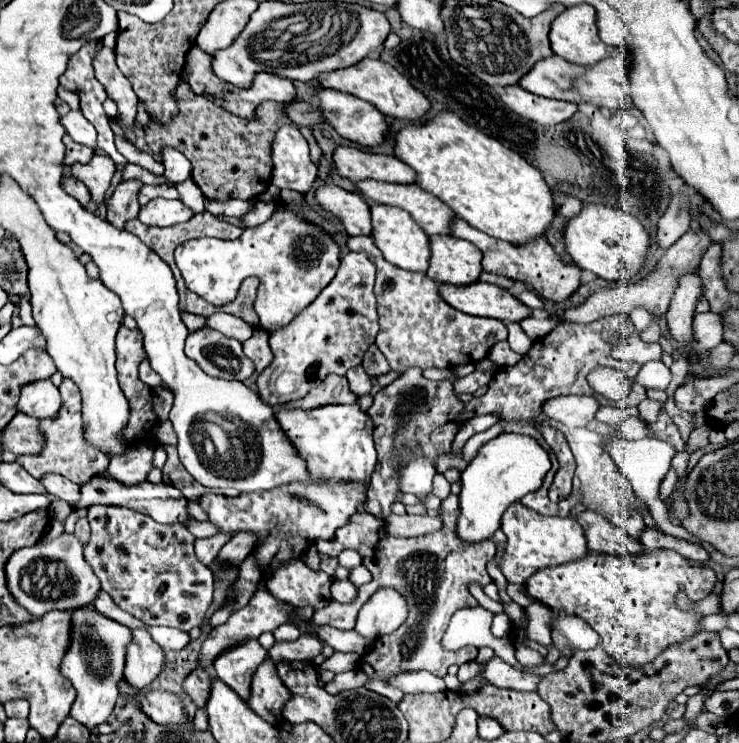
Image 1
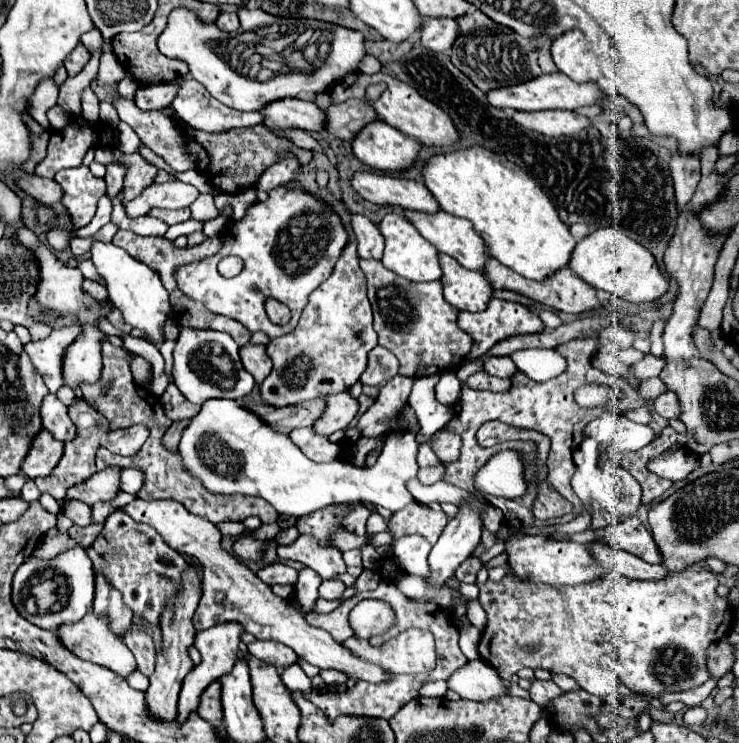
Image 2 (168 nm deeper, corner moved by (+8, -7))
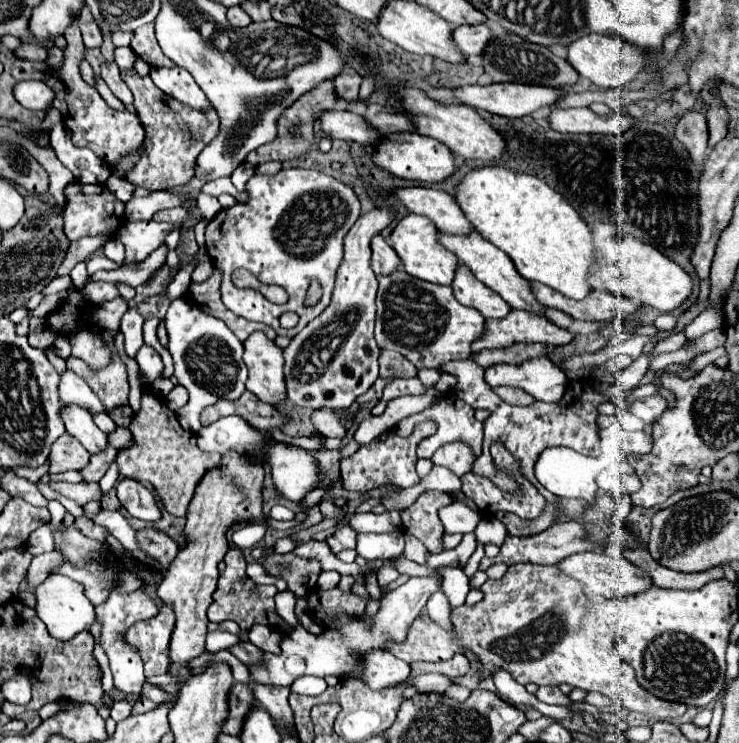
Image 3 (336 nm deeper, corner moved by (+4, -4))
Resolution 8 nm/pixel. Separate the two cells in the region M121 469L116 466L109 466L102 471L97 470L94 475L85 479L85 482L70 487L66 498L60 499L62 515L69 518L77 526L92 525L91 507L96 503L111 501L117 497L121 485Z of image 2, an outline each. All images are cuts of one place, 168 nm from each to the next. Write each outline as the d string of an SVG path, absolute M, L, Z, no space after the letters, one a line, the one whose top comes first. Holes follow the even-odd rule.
M116 466L97 470L94 475L85 479L85 482L70 487L66 499L77 499L89 506L115 499L120 491L121 471Z
M60 499L62 515L69 518L77 526L92 525L91 507L77 499Z

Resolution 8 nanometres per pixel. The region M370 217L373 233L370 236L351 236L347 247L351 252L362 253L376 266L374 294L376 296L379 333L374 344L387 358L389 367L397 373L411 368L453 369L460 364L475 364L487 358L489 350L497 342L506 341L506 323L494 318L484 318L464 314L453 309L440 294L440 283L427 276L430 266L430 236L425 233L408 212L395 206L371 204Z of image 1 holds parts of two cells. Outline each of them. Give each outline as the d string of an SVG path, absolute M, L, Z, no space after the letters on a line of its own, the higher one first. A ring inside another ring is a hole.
M371 204L370 217L373 225L372 240L387 262L412 272L427 273L430 266L430 236L408 212L395 206Z
M351 236L347 241L347 247L351 252L365 254L376 266L374 294L380 330L374 344L387 358L391 370L402 373L411 368L419 368L422 371L424 369L453 369L460 364L475 364L475 362L487 358L489 350L494 344L507 340L506 323L501 322L501 320L494 320L494 318L470 316L460 312L460 310L453 309L453 306L450 306L442 298L440 283L429 278L427 273L412 272L387 262L372 237Z

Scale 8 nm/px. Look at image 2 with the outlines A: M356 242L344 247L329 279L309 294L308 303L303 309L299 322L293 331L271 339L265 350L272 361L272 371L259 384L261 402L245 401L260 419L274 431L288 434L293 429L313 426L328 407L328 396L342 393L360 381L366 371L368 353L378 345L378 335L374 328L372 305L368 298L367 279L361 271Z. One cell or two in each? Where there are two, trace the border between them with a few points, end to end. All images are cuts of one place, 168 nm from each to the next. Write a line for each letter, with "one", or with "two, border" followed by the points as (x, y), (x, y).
A: two, border (327, 396), (321, 394), (279, 407), (261, 402)

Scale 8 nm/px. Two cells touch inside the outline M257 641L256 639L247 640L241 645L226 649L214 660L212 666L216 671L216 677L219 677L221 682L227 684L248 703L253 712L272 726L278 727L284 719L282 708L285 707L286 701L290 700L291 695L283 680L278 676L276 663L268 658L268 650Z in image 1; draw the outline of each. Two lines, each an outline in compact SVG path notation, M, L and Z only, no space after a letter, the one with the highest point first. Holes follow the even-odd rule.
M247 640L241 645L226 649L212 665L216 677L233 689L246 703L250 697L255 671L268 658L268 650L257 641Z
M266 658L253 676L249 708L272 726L278 727L284 719L282 708L290 697L289 689L278 676L276 663Z

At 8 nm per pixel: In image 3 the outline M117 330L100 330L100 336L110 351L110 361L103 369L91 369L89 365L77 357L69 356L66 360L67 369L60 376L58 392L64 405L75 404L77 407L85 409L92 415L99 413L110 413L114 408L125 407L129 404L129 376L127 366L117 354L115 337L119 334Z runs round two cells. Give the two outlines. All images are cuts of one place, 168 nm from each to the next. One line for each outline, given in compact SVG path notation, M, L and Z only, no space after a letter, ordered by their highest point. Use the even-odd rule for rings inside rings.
M100 330L100 336L110 351L110 361L103 369L91 369L89 365L77 357L69 356L66 360L67 369L83 378L93 393L97 394L108 413L114 408L125 407L129 404L129 376L127 366L117 354L115 337L117 330Z
M65 370L60 376L58 392L64 405L75 404L92 415L107 412L105 405L97 394L93 393L93 389L89 388L85 380L69 370Z

